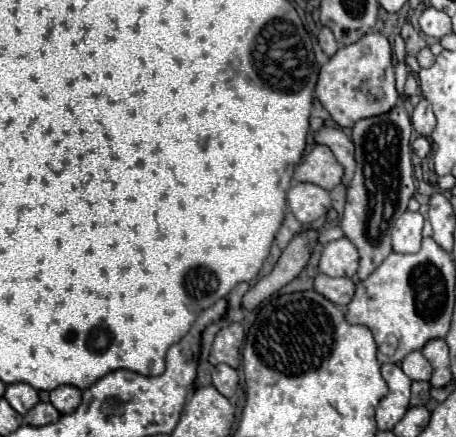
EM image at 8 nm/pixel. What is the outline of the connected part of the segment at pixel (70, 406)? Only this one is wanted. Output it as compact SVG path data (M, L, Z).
M60 386L60 388L50 392L50 402L54 404L54 408L60 414L74 412L78 408L80 400L82 400L82 392L78 388L74 388L74 386Z

